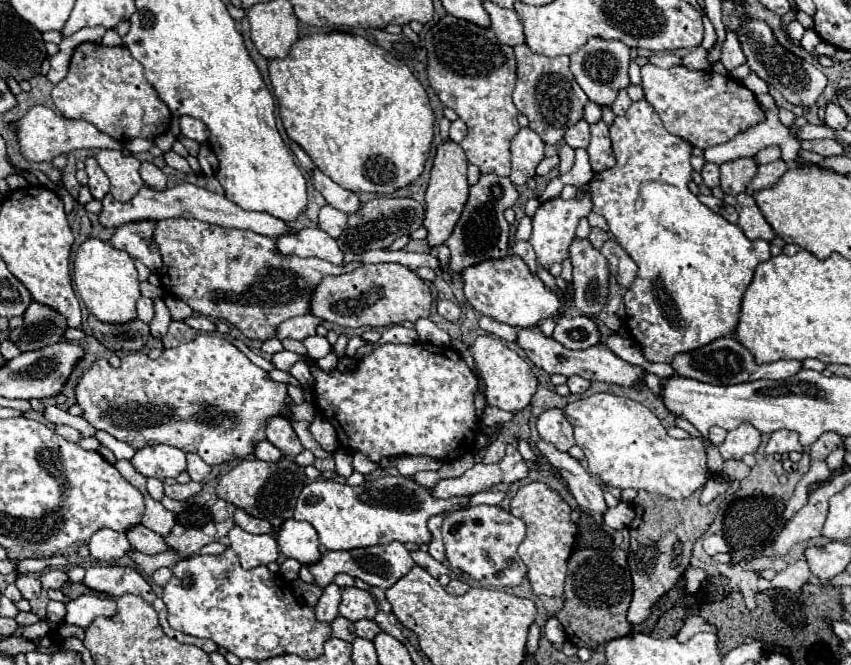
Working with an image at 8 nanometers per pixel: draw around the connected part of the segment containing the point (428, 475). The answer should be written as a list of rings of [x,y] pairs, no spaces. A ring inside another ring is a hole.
[[[436,470],[436,472],[416,472],[416,474],[412,476],[412,480],[418,482],[420,486],[424,486],[424,488],[432,488],[440,478],[444,478],[440,470]]]

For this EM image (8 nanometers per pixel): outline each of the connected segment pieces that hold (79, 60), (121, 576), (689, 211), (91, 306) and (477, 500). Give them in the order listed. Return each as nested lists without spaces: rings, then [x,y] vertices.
[[[94,42],[80,44],[72,54],[68,76],[54,86],[52,100],[62,116],[86,120],[122,144],[132,138],[156,138],[164,134],[172,118],[168,106],[144,78],[140,62],[132,58],[126,46],[108,48]]]
[[[90,566],[86,570],[86,576],[82,580],[88,588],[106,592],[110,596],[122,596],[122,594],[138,594],[146,602],[154,602],[156,594],[152,592],[150,584],[134,570],[124,566]]]
[[[636,100],[632,102],[632,106],[628,108],[628,112],[624,116],[616,116],[614,118],[614,124],[610,126],[610,140],[612,140],[612,150],[614,150],[614,158],[616,158],[616,166],[614,168],[608,168],[608,170],[602,170],[602,172],[596,172],[594,178],[588,182],[588,194],[590,194],[590,200],[592,200],[592,212],[600,214],[606,218],[608,226],[610,226],[610,232],[614,236],[614,240],[630,254],[630,258],[638,264],[638,276],[632,284],[632,288],[626,292],[624,296],[624,304],[626,304],[626,328],[630,330],[632,338],[638,342],[638,346],[642,348],[644,356],[652,362],[672,362],[674,354],[680,354],[680,352],[690,352],[690,350],[696,350],[696,348],[702,348],[710,342],[714,342],[716,338],[720,336],[728,336],[734,332],[736,324],[738,324],[738,316],[740,316],[740,304],[742,304],[742,298],[744,298],[744,292],[746,288],[750,286],[752,278],[754,278],[754,270],[758,264],[766,262],[770,258],[770,244],[766,240],[748,240],[746,234],[732,222],[728,222],[726,218],[722,218],[720,214],[712,212],[708,206],[704,206],[688,188],[688,182],[692,180],[692,166],[690,166],[690,156],[692,156],[692,146],[670,134],[668,130],[664,130],[664,124],[658,116],[658,112],[650,106],[648,100]]]
[[[88,238],[80,244],[74,258],[74,282],[84,306],[102,322],[122,324],[136,318],[136,300],[140,298],[140,280],[134,260],[128,252],[116,250],[110,242]]]
[[[482,492],[482,494],[476,494],[476,496],[472,496],[470,500],[468,500],[468,504],[470,506],[478,506],[478,504],[494,504],[494,506],[498,506],[500,502],[502,502],[502,498],[504,498],[504,494],[502,492]]]

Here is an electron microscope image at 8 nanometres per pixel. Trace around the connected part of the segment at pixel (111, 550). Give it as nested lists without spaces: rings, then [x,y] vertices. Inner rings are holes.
[[[102,528],[98,530],[92,538],[90,538],[90,556],[96,560],[116,560],[120,556],[124,556],[126,552],[132,550],[128,538],[124,532],[116,532],[110,528]]]

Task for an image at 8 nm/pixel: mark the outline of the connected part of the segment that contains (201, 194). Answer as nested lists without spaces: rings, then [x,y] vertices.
[[[180,184],[180,186],[174,186],[172,190],[164,190],[164,192],[158,192],[158,190],[152,190],[148,186],[140,188],[140,192],[126,204],[114,200],[110,194],[106,194],[102,198],[102,212],[100,212],[100,222],[104,226],[122,226],[126,222],[134,222],[134,220],[164,220],[164,218],[196,218],[196,220],[202,220],[202,222],[210,222],[210,224],[216,224],[216,226],[224,226],[224,228],[242,228],[242,230],[252,230],[256,234],[262,234],[262,236],[268,236],[268,238],[278,238],[282,234],[292,234],[294,230],[290,230],[282,220],[266,214],[266,212],[248,212],[248,210],[242,210],[238,204],[230,202],[226,196],[220,196],[220,194],[214,194],[214,192],[208,192],[206,188],[200,188],[200,186],[194,186],[194,184]]]

